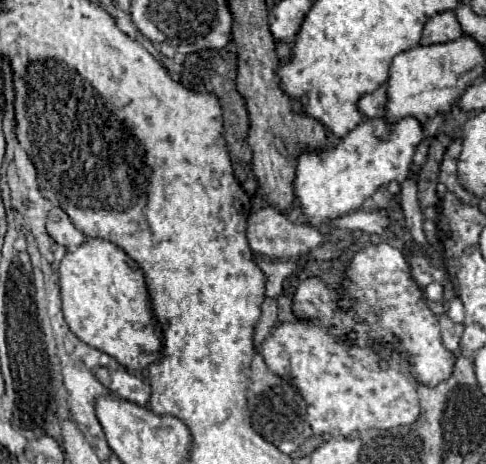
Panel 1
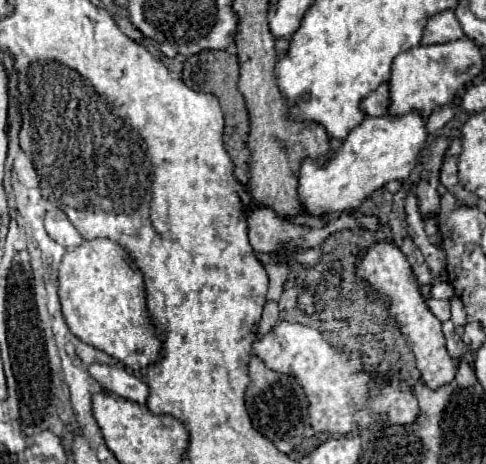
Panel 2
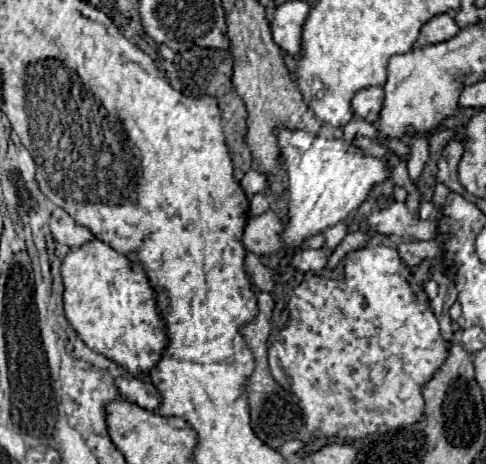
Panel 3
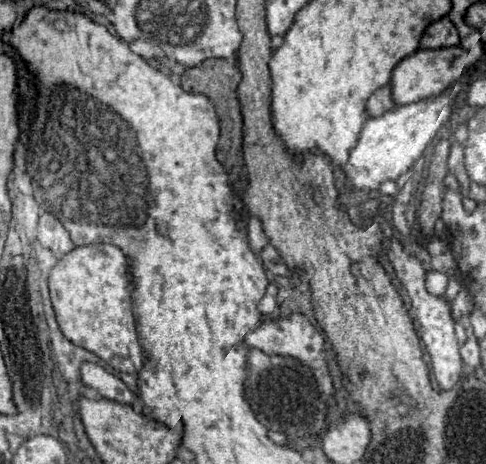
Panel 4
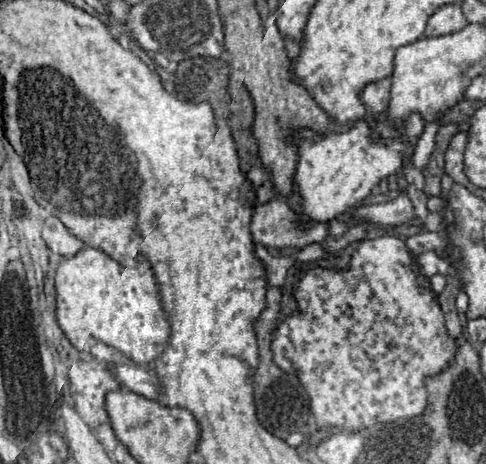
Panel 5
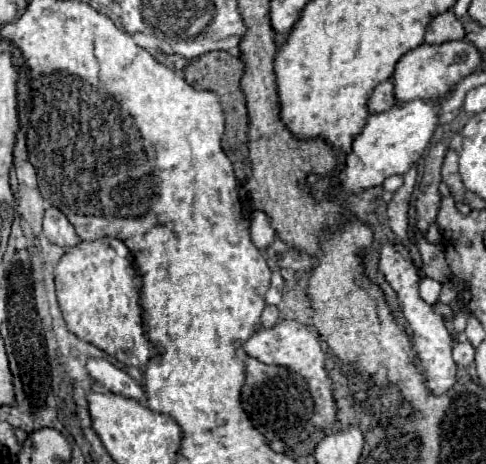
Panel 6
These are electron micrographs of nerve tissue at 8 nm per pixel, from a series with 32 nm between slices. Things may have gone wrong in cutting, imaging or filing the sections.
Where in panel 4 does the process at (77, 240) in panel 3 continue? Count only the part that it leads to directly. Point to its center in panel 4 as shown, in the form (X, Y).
(52, 236)

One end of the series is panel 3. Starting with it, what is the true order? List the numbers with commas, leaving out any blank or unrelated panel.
3, 5, 1, 2, 6, 4

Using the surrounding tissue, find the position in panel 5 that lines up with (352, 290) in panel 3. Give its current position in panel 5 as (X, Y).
(358, 282)

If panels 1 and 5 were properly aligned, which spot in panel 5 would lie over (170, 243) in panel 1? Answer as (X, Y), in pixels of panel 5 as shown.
(176, 235)

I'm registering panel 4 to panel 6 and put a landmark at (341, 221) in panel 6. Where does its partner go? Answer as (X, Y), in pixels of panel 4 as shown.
(336, 228)

